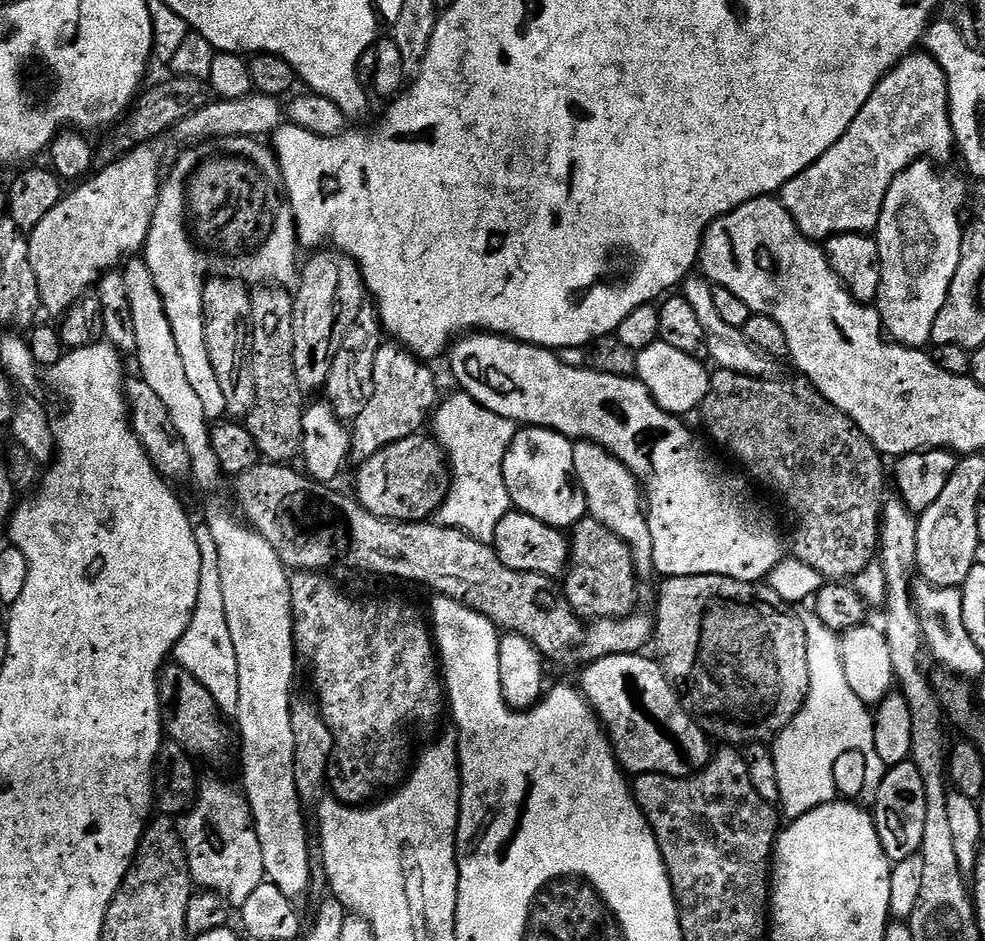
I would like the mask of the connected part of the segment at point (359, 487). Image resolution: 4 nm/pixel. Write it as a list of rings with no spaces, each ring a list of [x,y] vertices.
[[[417,434],[408,436],[405,440],[399,440],[388,444],[378,454],[374,454],[368,460],[359,465],[356,472],[355,499],[370,514],[387,520],[415,520],[417,522],[428,522],[439,513],[440,504],[446,498],[448,485],[452,482],[452,469],[448,467],[448,458],[444,449],[436,443],[431,435]]]

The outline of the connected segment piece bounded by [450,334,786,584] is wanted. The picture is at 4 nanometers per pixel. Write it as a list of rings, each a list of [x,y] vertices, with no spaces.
[[[468,334],[463,338],[457,339],[451,345],[450,357],[452,356],[452,376],[460,383],[459,387],[470,398],[474,398],[486,410],[494,414],[502,414],[502,418],[515,420],[517,425],[531,426],[534,428],[549,428],[555,432],[561,432],[573,442],[589,440],[591,444],[602,446],[611,456],[618,458],[626,470],[630,470],[636,477],[641,489],[646,493],[646,515],[648,525],[650,526],[650,538],[654,538],[654,558],[652,567],[657,573],[661,572],[661,577],[670,576],[725,576],[734,578],[742,582],[755,584],[768,578],[771,572],[786,556],[786,544],[780,541],[780,532],[774,525],[764,524],[756,520],[756,504],[752,501],[752,496],[748,493],[749,481],[745,479],[739,471],[731,472],[728,468],[723,468],[710,453],[704,449],[704,444],[687,428],[685,422],[679,416],[673,416],[672,413],[662,410],[658,402],[646,390],[646,386],[639,378],[616,377],[614,374],[598,372],[591,366],[585,368],[575,368],[568,366],[560,360],[559,355],[551,348],[539,348],[537,344],[524,344],[521,340],[512,340],[508,336],[498,336],[495,334]]]

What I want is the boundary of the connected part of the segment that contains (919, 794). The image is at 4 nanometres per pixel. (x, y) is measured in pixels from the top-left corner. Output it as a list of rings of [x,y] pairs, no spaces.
[[[911,762],[891,765],[888,772],[880,780],[880,789],[876,792],[876,808],[874,807],[874,819],[880,840],[884,843],[884,853],[888,859],[895,862],[904,860],[913,855],[913,846],[919,846],[926,830],[926,786],[922,780],[922,774],[918,772],[918,766]]]

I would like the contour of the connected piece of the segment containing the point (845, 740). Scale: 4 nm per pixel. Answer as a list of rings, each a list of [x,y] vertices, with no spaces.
[[[806,614],[800,616],[800,621],[802,626],[806,630],[806,658],[810,658],[810,690],[807,692],[807,700],[803,704],[803,710],[799,712],[791,722],[780,731],[779,736],[775,737],[774,747],[771,749],[774,766],[776,766],[776,776],[778,778],[778,790],[780,791],[779,803],[789,804],[790,807],[799,809],[800,812],[809,812],[818,807],[819,804],[830,804],[833,800],[837,799],[838,789],[834,786],[834,762],[838,760],[839,755],[844,754],[848,750],[861,749],[862,742],[860,738],[864,740],[870,740],[873,736],[873,726],[875,724],[873,713],[869,708],[869,705],[866,705],[857,694],[852,690],[848,682],[846,682],[845,671],[842,666],[842,658],[840,657],[840,640],[836,638],[828,638],[832,640],[824,640],[826,637],[826,629],[824,623],[822,623],[814,614]]]

